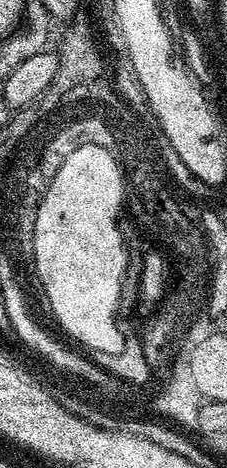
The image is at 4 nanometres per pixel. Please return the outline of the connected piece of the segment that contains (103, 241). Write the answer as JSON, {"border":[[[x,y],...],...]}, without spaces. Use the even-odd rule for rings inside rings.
{"border":[[[80,146],[72,155],[64,159],[60,171],[56,171],[55,177],[51,179],[46,193],[38,207],[36,215],[35,229],[38,230],[38,270],[42,277],[46,277],[45,283],[48,290],[47,304],[50,305],[50,313],[53,320],[58,320],[58,325],[70,337],[75,337],[82,345],[87,345],[90,349],[95,349],[99,355],[105,355],[109,349],[119,348],[124,340],[116,328],[119,323],[119,312],[117,309],[118,298],[118,277],[122,277],[122,249],[118,249],[118,232],[114,229],[114,209],[118,206],[118,163],[119,158],[111,150],[100,146]]]}

